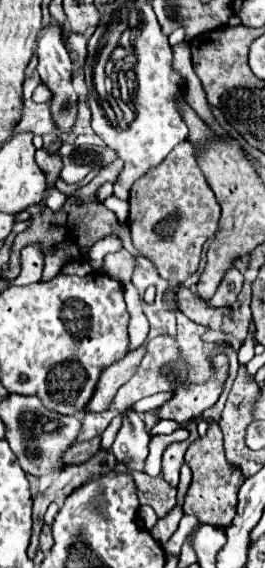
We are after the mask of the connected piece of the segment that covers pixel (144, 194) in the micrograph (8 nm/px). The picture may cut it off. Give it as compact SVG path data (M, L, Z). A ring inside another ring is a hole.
M190 142L178 144L166 160L138 178L130 190L130 218L134 246L146 254L168 282L184 282L200 262L202 246L218 230L220 206L200 172Z

